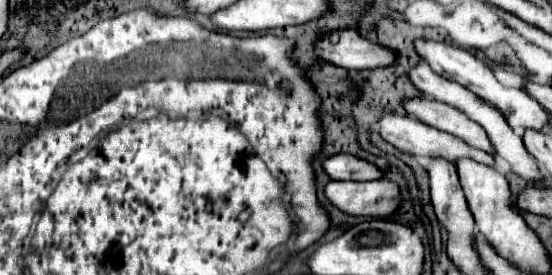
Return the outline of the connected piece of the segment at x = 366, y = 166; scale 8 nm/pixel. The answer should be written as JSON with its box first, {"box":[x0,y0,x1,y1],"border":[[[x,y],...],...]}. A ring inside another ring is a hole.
{"box":[323,154,383,180],"border":[[[351,154],[331,156],[323,162],[323,168],[333,180],[381,180],[383,178],[383,172],[375,164]]]}

